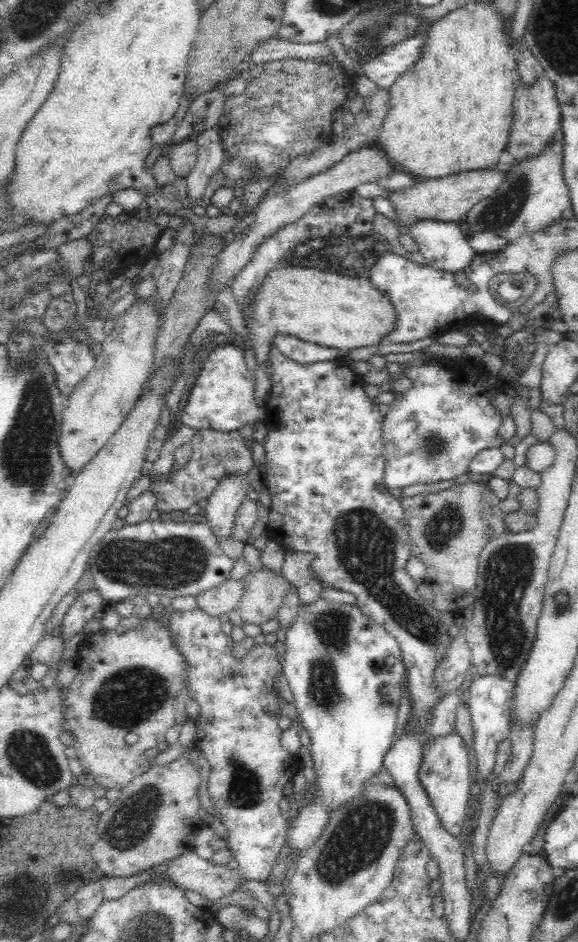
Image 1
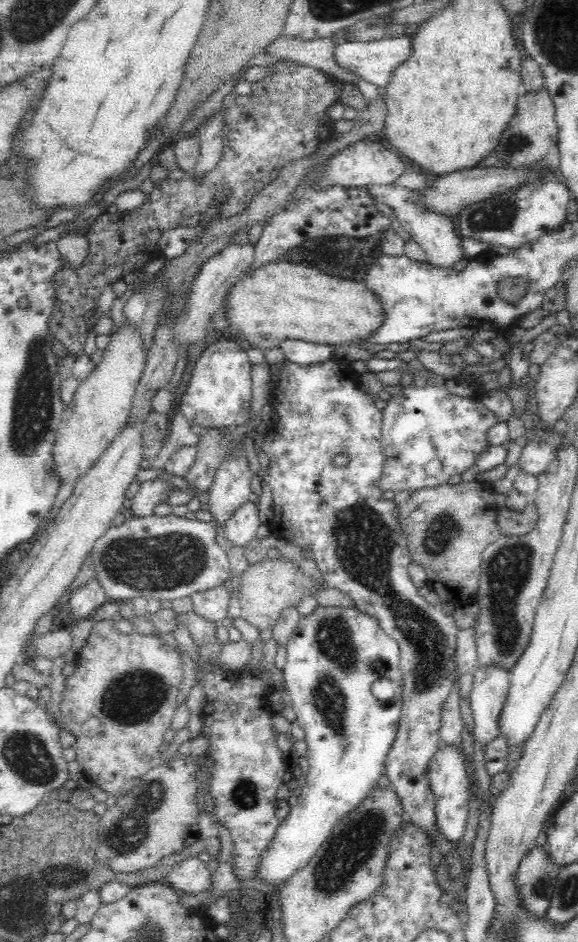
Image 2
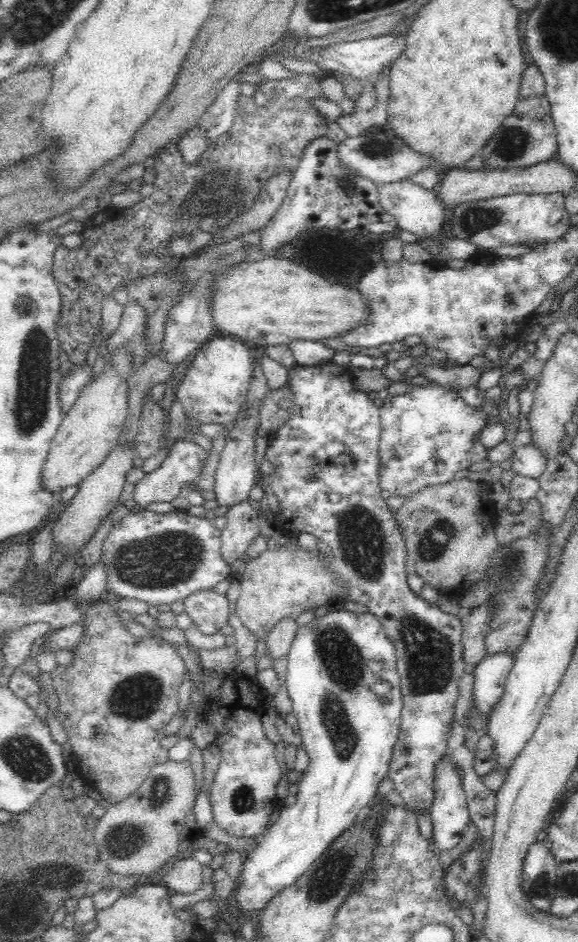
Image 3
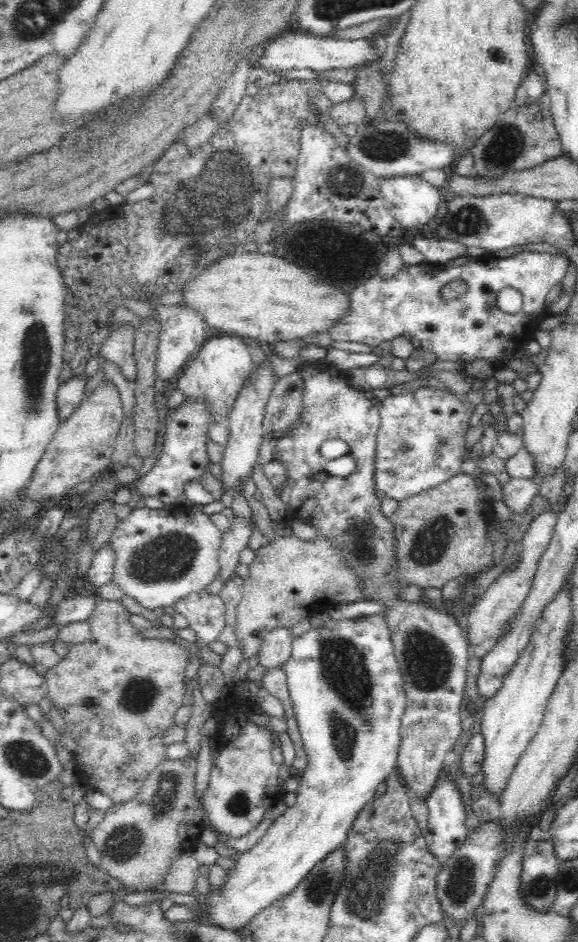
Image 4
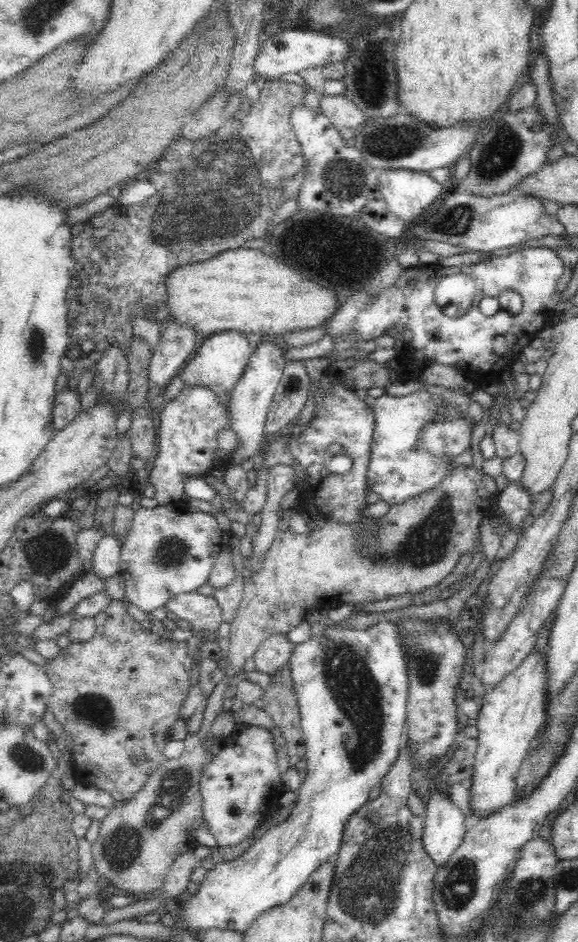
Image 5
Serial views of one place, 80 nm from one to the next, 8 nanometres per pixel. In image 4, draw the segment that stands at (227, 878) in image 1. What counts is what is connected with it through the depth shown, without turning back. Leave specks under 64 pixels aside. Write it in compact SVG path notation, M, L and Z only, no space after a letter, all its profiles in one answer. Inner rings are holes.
M192 853L180 855L170 865L168 874L164 877L161 889L166 894L189 894L193 892L198 868L201 864L193 857Z

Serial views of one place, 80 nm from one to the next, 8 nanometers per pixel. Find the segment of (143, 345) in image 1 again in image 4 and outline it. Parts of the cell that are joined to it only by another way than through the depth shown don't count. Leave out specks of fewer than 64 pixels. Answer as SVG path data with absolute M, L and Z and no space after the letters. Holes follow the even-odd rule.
M104 377L102 386L86 396L82 404L63 423L59 424L44 454L36 462L26 489L19 493L20 499L23 502L59 499L72 491L77 484L88 480L96 472L105 468L113 455L115 440L123 419L118 389L114 383Z

